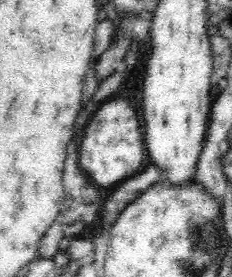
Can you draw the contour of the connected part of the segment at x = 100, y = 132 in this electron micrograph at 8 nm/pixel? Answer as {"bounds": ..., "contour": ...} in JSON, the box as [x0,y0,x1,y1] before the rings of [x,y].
{"bounds":[78,90,145,187],"contour":[[[125,90],[113,99],[103,102],[92,115],[83,131],[78,147],[78,164],[85,175],[99,187],[111,187],[133,177],[145,165],[143,130],[139,109],[129,108],[123,98]]]}

